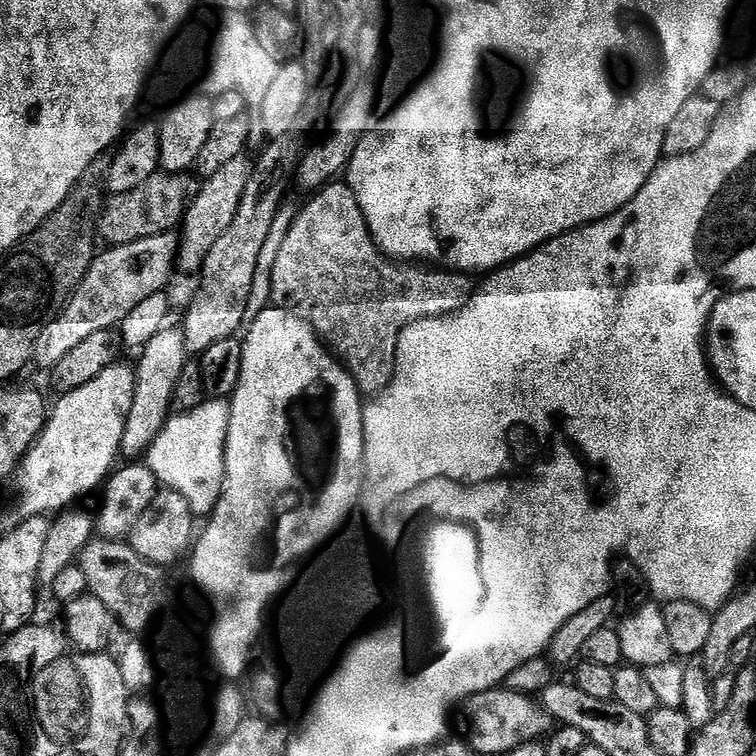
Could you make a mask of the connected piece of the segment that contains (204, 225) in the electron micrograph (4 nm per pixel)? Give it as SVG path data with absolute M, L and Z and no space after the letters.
M220 168L197 190L196 197L193 200L191 197L187 201L183 221L178 228L178 233L180 232L180 240L178 236L179 271L181 268L184 272L196 274L204 267L206 254L210 254L214 242L222 237L234 220L248 175L247 171L227 172L226 169Z

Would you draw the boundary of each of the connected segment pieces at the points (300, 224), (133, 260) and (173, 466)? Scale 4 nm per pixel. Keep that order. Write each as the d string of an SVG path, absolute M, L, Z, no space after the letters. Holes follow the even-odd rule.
M329 182L296 216L288 228L276 257L272 260L272 296L277 305L308 321L316 335L355 378L361 393L375 394L384 389L386 365L395 353L400 331L415 320L445 316L463 305L474 284L464 274L452 270L431 272L428 266L405 266L385 256L372 241L362 210L347 183Z
M171 235L142 238L107 250L109 252L101 251L93 259L90 270L76 291L68 297L58 314L49 320L42 334L38 334L30 357L33 365L51 370L55 364L62 362L62 358L66 358L66 354L70 354L70 350L74 350L74 346L90 338L90 334L115 329L140 302L167 289L172 268L174 272L174 240Z
M208 398L192 412L169 418L156 441L146 453L146 463L165 489L182 494L190 502L197 518L207 518L216 509L220 491L224 489L224 447L228 437L228 422L222 418L221 401ZM176 420L176 421L175 421Z

